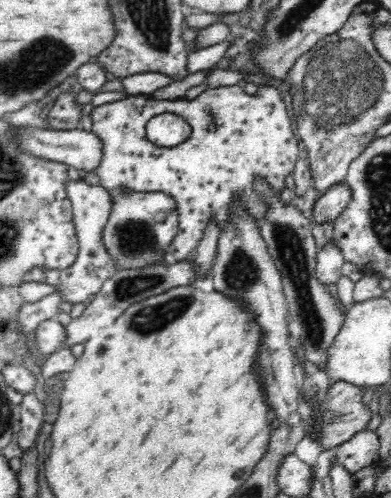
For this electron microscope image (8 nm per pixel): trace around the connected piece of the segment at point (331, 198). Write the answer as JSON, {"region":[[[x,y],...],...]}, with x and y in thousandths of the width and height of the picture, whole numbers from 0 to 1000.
{"region":[[[859,371],[808,398],[798,416],[798,452],[849,448],[895,404],[890,373]]]}

